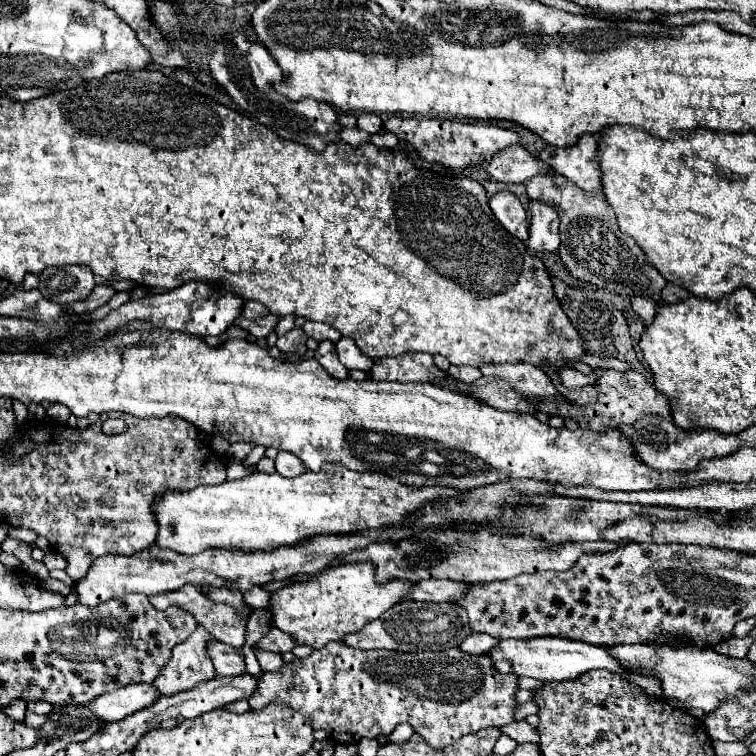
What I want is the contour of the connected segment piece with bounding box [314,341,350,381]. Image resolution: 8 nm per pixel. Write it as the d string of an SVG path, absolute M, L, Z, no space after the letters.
M322 341L322 343L318 345L314 357L324 365L324 369L326 369L332 377L342 379L342 381L350 377L350 369L340 363L340 359L338 359L338 355L336 355L336 347L334 347L332 341Z

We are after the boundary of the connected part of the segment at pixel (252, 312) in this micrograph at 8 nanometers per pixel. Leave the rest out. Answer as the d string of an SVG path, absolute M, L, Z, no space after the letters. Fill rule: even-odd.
M248 301L242 307L242 317L246 317L246 319L258 319L264 315L268 315L268 309L264 309L264 305L258 301Z

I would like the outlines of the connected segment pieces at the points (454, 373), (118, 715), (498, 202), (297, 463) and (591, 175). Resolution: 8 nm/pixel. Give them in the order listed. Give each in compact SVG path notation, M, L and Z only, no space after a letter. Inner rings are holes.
M450 365L448 373L450 373L452 379L458 379L462 383L474 383L476 379L482 377L478 367L454 367L454 365Z
M148 683L140 685L124 685L124 689L114 689L112 693L104 693L104 697L98 697L88 705L100 721L118 721L134 711L152 705L156 699L156 691Z
M498 191L490 197L490 209L506 231L514 237L528 241L528 217L520 199L512 191Z
M280 451L276 457L276 471L284 477L296 477L296 475L304 473L306 469L304 469L304 463L296 455Z
M580 137L576 145L568 145L568 149L544 147L540 151L540 159L548 161L556 173L564 175L572 183L576 183L584 191L600 189L600 171L596 165L598 143L596 137Z

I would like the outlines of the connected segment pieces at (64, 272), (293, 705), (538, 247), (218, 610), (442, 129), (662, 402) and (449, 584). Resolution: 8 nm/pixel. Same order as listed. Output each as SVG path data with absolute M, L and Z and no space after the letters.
M66 265L66 267L48 267L40 275L38 291L54 303L68 305L74 301L84 301L94 289L94 275L88 267Z
M330 641L324 649L312 651L304 659L284 663L280 671L262 671L258 677L256 693L248 697L252 709L262 709L270 703L284 703L290 709L312 719L314 729L328 731L328 737L336 743L358 743L360 739L376 739L392 733L400 723L410 723L414 731L428 741L434 749L444 749L456 739L476 733L484 727L504 727L514 721L514 713L520 707L516 703L520 677L512 673L496 673L488 655L472 655L460 649L446 651L384 651L384 649L352 649L344 641Z
M530 201L530 241L528 241L528 249L532 251L556 251L560 245L560 219L556 209L552 209L552 205L544 205L544 201Z
M184 585L182 589L178 591L172 591L172 593L162 593L162 595L156 595L156 597L150 597L150 603L164 611L166 607L170 605L178 605L178 607L184 607L184 611L192 613L192 617L196 619L198 625L202 625L204 629L208 629L208 633L212 633L212 637L216 637L218 641L226 643L226 645L232 645L234 649L242 649L244 643L246 643L246 623L250 619L250 613L252 609L250 607L244 607L244 609L236 609L232 605L226 605L226 603L214 603L210 601L208 597L202 595L202 591L196 587L196 585Z
M412 117L412 119L390 119L390 131L398 135L398 139L412 145L424 159L442 163L454 171L464 171L466 167L480 167L482 161L488 161L496 151L516 145L518 135L496 127L496 125L472 125L472 123L458 123L450 119L426 119L426 117Z
M606 369L600 373L598 381L596 381L596 389L598 389L598 403L590 405L590 407L580 407L580 405L558 405L558 415L560 417L572 417L580 427L592 431L592 433L602 433L606 427L620 427L620 425L634 425L636 421L640 421L640 417L662 417L672 421L672 407L668 405L666 397L660 395L648 381L644 375L636 373L636 371L612 371Z
M422 581L416 583L416 587L412 589L410 599L416 601L458 601L466 589L470 587L470 583L454 583L454 581Z

